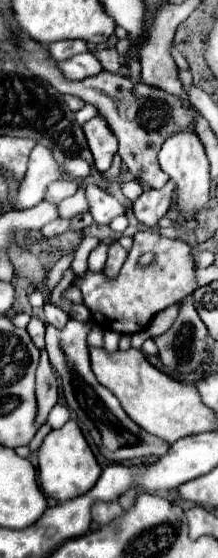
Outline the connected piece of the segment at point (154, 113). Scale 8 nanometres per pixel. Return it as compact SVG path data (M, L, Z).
M19 39L19 55L21 55L21 61L35 75L39 75L47 83L51 83L51 87L55 87L59 93L77 95L85 103L89 103L97 109L97 115L107 121L109 129L117 137L119 155L121 155L123 163L127 165L129 173L137 181L145 183L153 189L161 189L169 181L167 175L163 175L163 171L157 163L157 153L159 153L161 145L165 143L165 139L169 139L177 131L195 133L195 117L197 117L195 109L187 107L179 97L175 97L175 95L171 95L163 89L145 85L143 81L133 81L125 75L111 73L111 71L105 71L105 69L99 75L83 79L83 81L63 79L63 75L55 67L55 61L51 59L49 51L43 45L33 43L31 39Z

